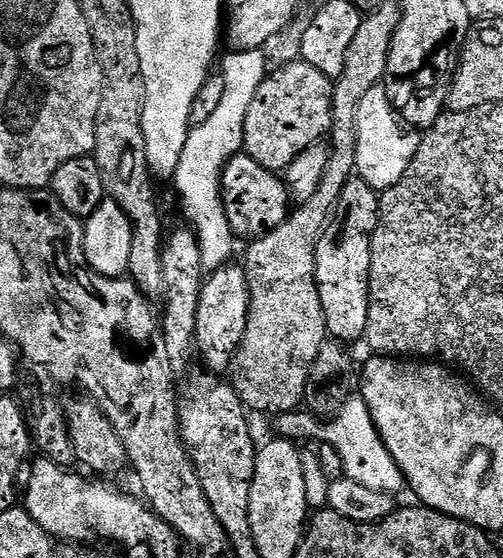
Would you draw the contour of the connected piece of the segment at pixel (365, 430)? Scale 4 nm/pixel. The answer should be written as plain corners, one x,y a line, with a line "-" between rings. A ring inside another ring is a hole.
353,395
342,406
337,416
331,417
327,423
331,429
325,444
334,446
334,450
338,452
343,475
347,479
362,482
362,486
370,486
370,490
382,490
393,494
399,493
400,487
405,487
404,476
394,462
390,450
386,450
363,396

